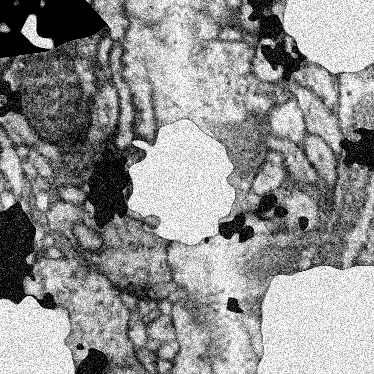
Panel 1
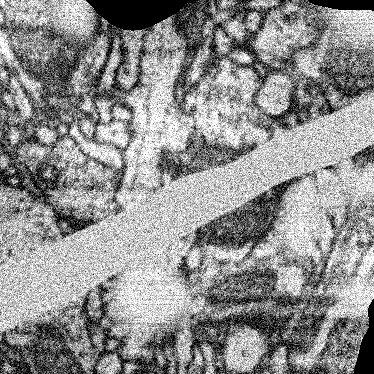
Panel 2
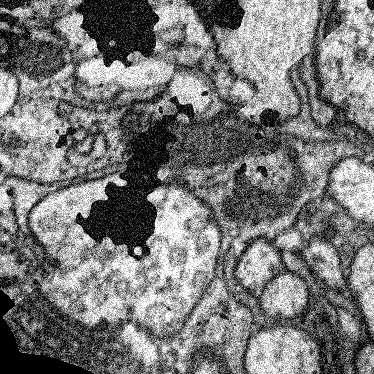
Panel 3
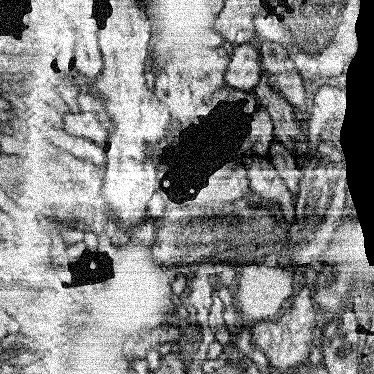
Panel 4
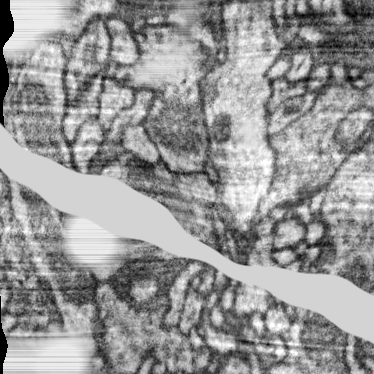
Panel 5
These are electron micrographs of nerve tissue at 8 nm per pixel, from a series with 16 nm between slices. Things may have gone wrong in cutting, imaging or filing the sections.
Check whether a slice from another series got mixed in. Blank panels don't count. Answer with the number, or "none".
3

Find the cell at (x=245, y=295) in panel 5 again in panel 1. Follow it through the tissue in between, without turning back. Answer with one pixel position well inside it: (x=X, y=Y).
(x=191, y=363)

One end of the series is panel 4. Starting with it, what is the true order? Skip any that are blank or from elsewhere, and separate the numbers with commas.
4, 2, 1, 5

